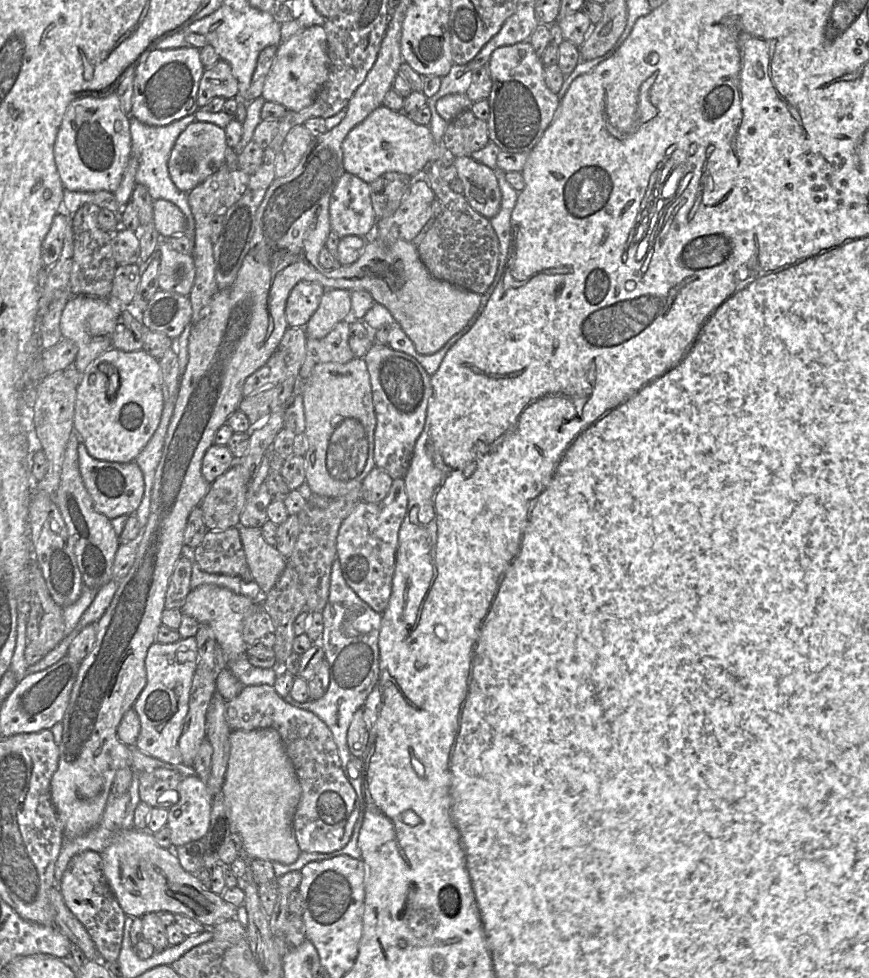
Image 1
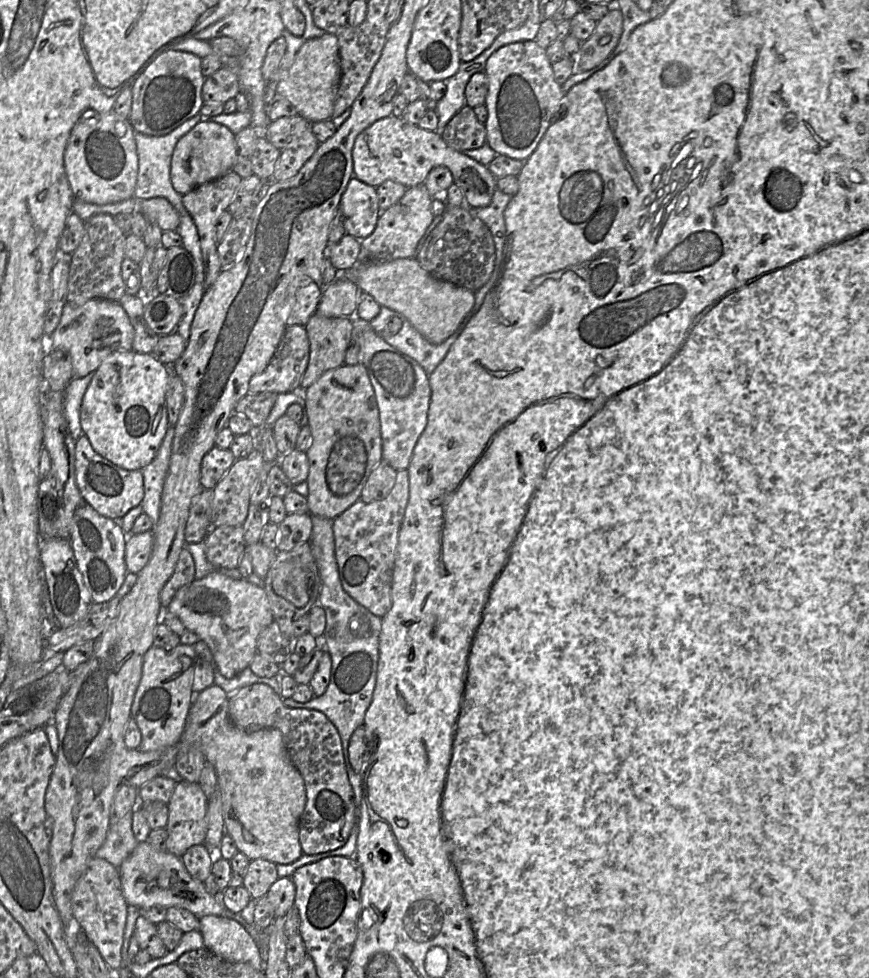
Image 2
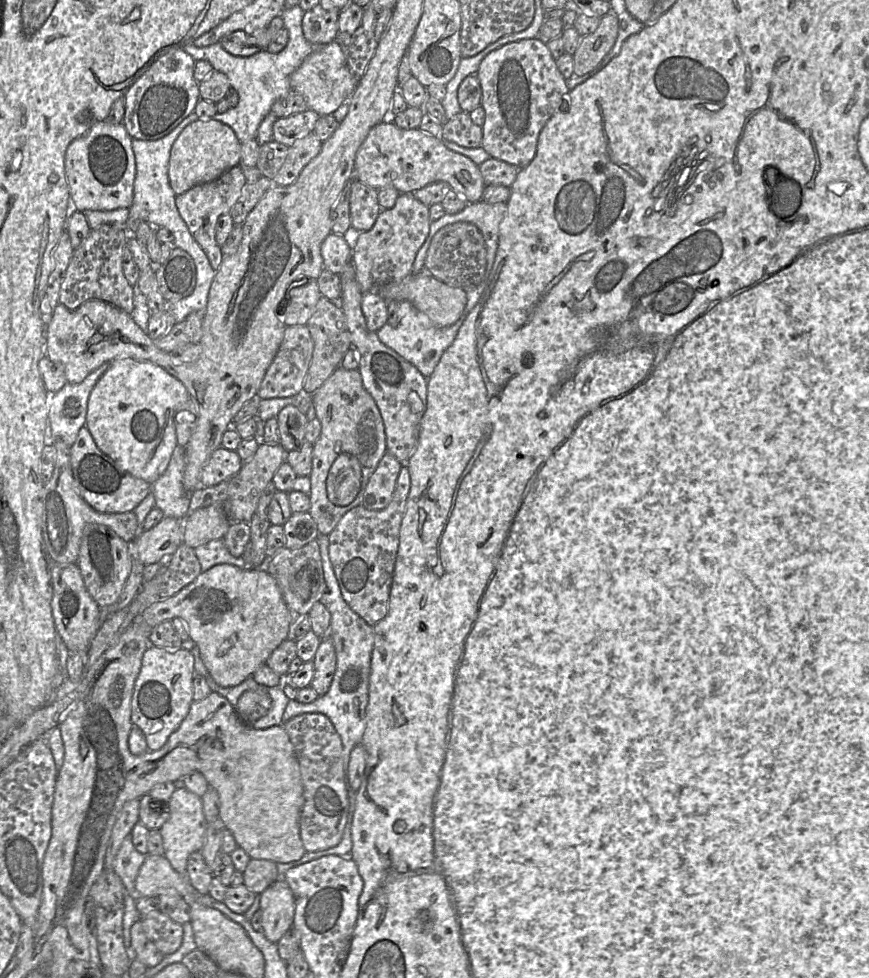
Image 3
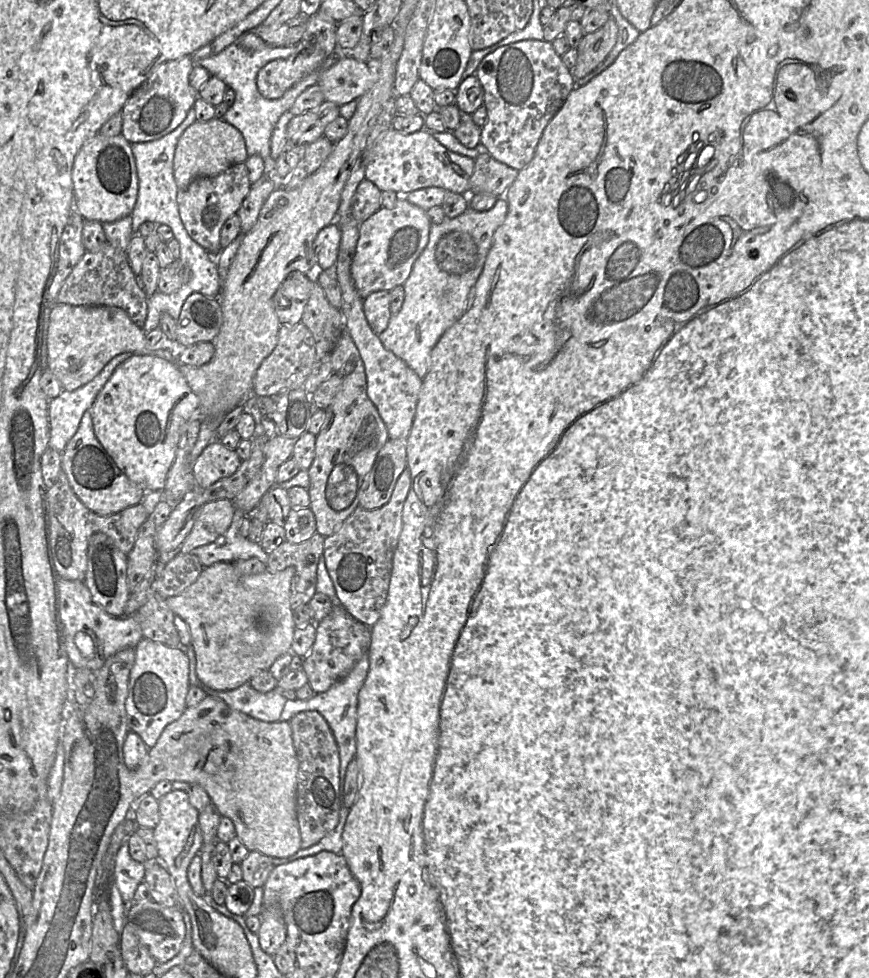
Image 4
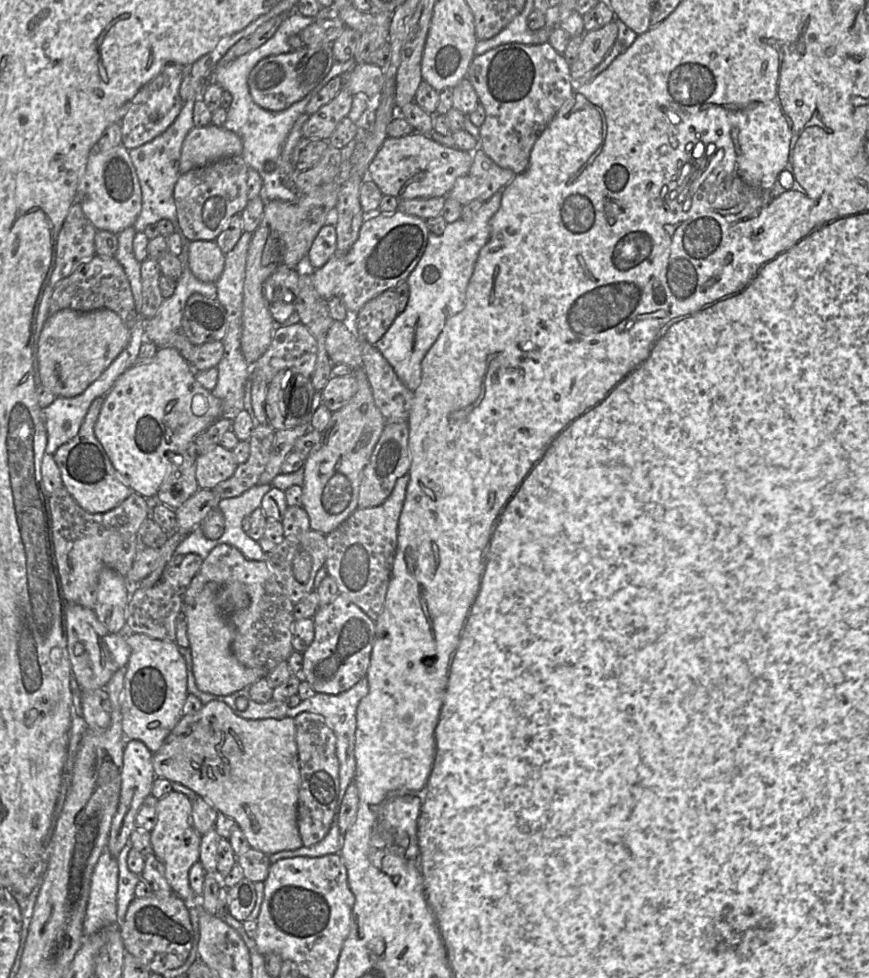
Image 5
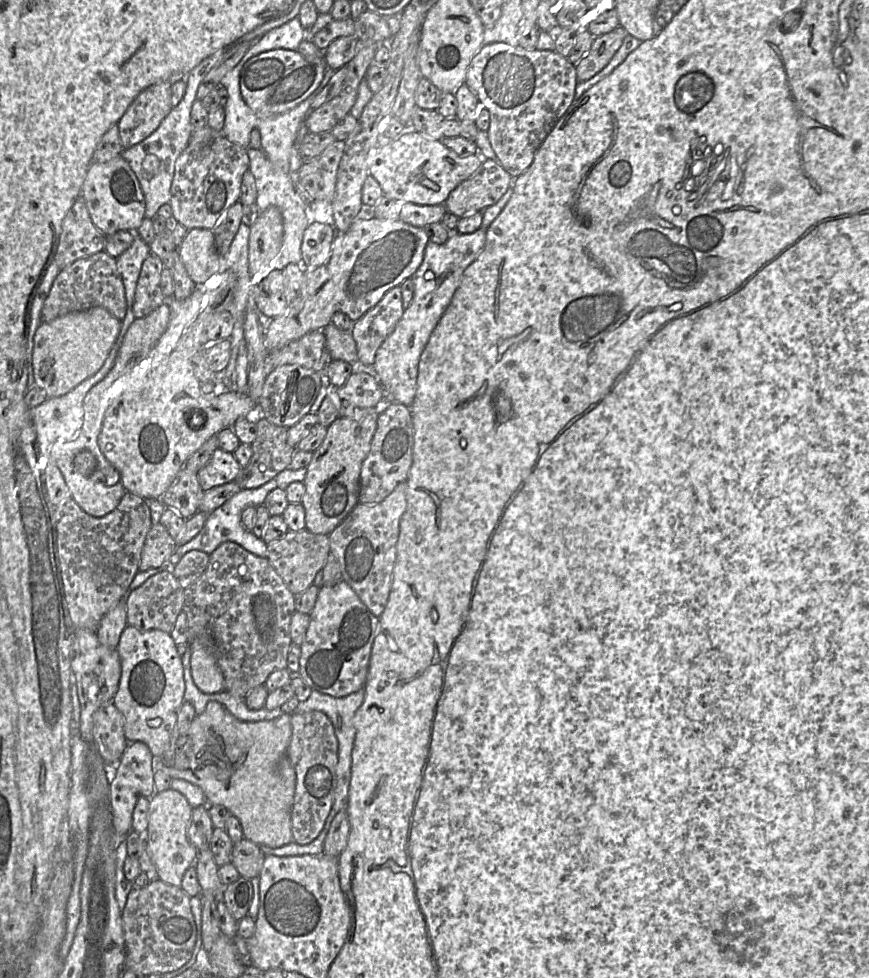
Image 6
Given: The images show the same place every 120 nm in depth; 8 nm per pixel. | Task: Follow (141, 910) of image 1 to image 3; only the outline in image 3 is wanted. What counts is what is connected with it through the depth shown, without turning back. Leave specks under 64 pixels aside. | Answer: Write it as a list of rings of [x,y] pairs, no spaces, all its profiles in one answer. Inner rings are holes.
[[[145,855],[145,861],[136,877],[135,888],[139,897],[180,894],[189,905],[201,902],[212,907],[215,902],[209,894],[198,893],[189,877],[178,873],[164,855]]]

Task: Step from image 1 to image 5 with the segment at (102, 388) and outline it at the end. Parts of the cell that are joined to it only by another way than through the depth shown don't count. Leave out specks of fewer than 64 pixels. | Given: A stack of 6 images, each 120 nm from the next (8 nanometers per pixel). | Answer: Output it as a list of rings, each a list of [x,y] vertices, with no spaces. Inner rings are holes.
[[[173,347],[159,348],[149,361],[137,362],[125,370],[104,396],[94,434],[121,480],[144,498],[155,498],[177,455],[223,416],[221,401],[195,378],[192,366]]]

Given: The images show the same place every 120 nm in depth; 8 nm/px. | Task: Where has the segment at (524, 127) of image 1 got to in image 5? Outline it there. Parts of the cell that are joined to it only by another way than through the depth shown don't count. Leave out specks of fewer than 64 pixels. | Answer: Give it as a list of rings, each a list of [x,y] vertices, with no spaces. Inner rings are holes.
[[[549,42],[508,43],[475,56],[467,78],[486,110],[480,147],[499,165],[511,168],[515,174],[523,173],[535,141],[573,93],[570,65]]]

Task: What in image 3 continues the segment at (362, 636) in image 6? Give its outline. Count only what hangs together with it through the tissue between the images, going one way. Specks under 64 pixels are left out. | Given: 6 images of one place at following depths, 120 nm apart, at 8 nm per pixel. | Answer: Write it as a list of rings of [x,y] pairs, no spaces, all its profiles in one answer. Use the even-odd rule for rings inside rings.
[[[329,636],[319,637],[321,637],[321,642],[312,659],[314,676],[310,686],[321,696],[330,688],[336,670],[337,658],[332,639]]]

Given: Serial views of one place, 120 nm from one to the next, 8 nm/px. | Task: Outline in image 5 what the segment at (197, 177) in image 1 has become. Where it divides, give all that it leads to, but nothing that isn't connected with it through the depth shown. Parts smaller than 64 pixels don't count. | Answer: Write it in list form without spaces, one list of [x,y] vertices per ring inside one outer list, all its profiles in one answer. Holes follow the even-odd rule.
[[[212,124],[194,127],[182,144],[179,173],[186,173],[223,158],[242,156],[242,151],[242,140],[234,132]]]

